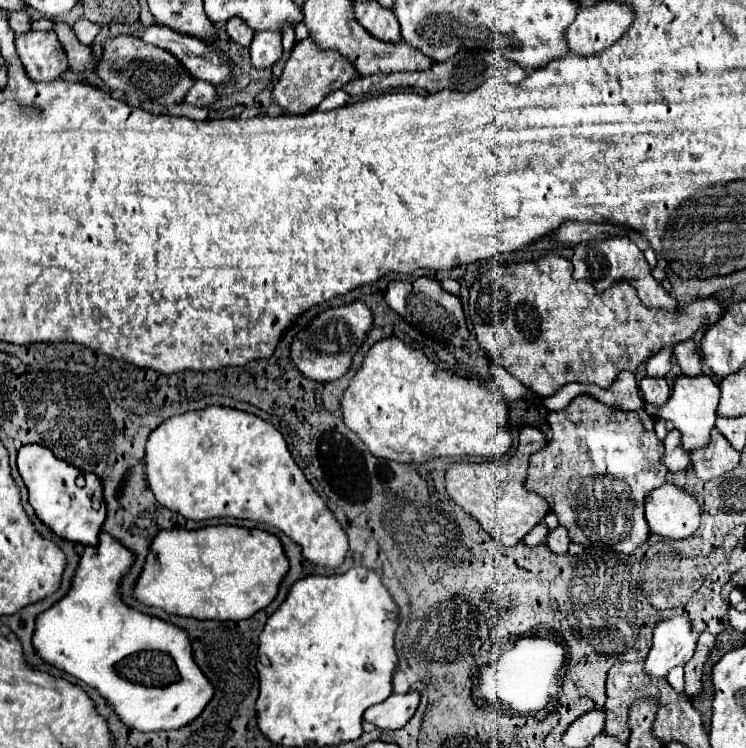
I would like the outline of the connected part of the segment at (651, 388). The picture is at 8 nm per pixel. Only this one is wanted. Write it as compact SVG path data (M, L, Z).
M644 376L640 382L640 392L642 392L644 402L648 402L648 404L662 406L670 398L668 380L658 378L658 376Z

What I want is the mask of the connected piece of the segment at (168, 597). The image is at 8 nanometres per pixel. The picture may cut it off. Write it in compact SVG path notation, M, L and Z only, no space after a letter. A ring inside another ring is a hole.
M206 526L200 530L162 530L150 546L148 562L134 594L146 606L196 620L244 620L266 608L288 572L280 540L264 530Z

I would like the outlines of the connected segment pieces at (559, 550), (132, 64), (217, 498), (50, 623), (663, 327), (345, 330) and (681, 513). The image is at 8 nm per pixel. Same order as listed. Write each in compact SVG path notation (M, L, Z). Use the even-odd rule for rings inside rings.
M558 526L556 530L552 530L546 538L546 544L548 548L554 552L554 554L566 554L568 552L568 544L570 544L570 538L568 538L568 530L564 526Z
M118 36L106 40L102 48L102 58L94 66L94 72L112 92L134 92L140 102L156 102L160 106L172 106L182 102L184 94L194 84L194 80L180 66L180 62L172 58L172 54L134 36Z
M208 406L204 412L196 410L164 420L150 434L146 444L146 480L162 506L176 510L188 520L248 518L272 524L300 544L304 558L328 568L342 566L348 552L348 536L344 528L294 462L282 434L254 414L224 406Z
M102 532L96 546L86 546L70 592L58 604L54 604L36 618L32 642L46 662L56 664L64 672L96 688L110 702L110 706L116 710L116 714L126 726L136 728L140 732L182 728L204 712L204 708L214 696L214 686L196 666L192 656L192 642L182 628L160 618L142 614L130 608L120 598L120 580L128 574L134 560L136 558L132 550L128 550L110 534Z
M544 256L528 262L520 266L520 274L504 274L500 280L478 280L470 288L468 302L468 314L480 346L510 376L540 396L552 396L560 386L570 382L610 388L622 370L636 372L660 348L676 346L678 342L690 340L700 328L716 324L724 310L726 306L716 296L696 298L684 306L684 312L648 308L636 298L636 290L628 282L617 282L598 296L590 282L572 278L572 262L562 256Z
M360 300L346 304L346 306L330 308L322 314L318 314L312 320L312 324L306 330L302 330L292 342L290 356L296 364L296 368L314 382L332 382L332 380L342 378L350 370L354 354L364 344L366 334L372 328L372 322L374 322L374 318L372 318L370 308Z
M662 484L646 498L646 520L652 534L664 538L690 538L700 524L700 504L674 484Z

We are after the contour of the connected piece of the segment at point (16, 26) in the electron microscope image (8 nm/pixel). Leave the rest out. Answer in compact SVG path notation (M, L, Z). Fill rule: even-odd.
M22 10L22 12L8 12L10 16L10 26L16 34L26 34L32 30L32 16L28 14L28 10Z

